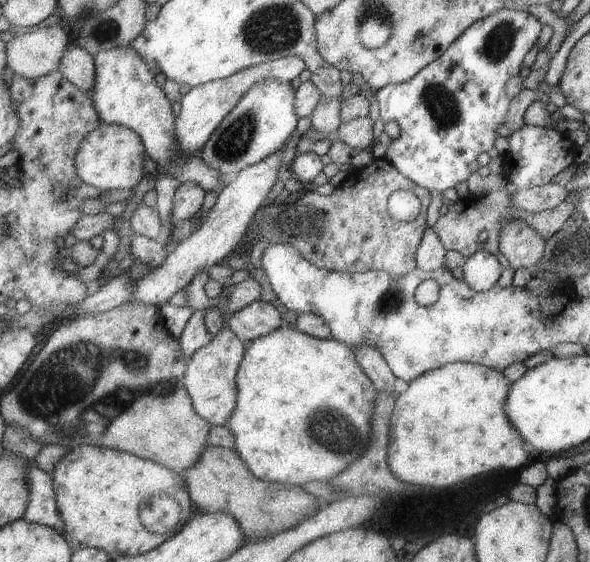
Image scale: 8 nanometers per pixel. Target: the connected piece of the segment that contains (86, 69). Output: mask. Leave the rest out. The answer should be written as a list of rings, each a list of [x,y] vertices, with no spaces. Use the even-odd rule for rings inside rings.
[[[69,44],[62,53],[59,71],[66,80],[83,90],[86,94],[95,83],[94,57],[82,47]]]

